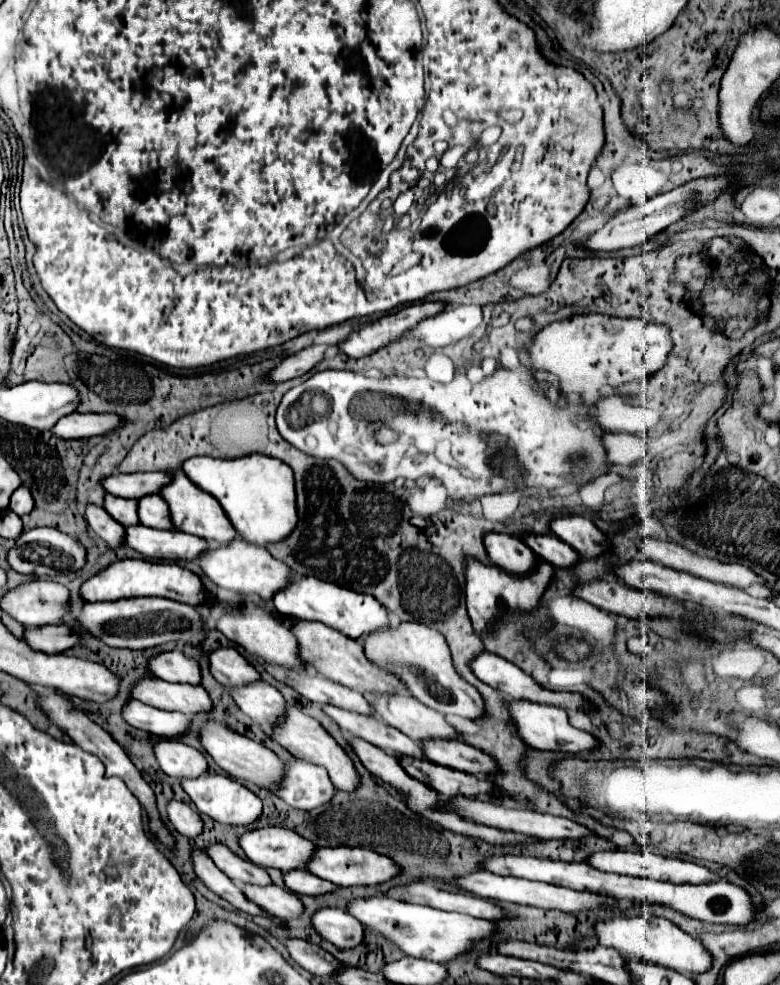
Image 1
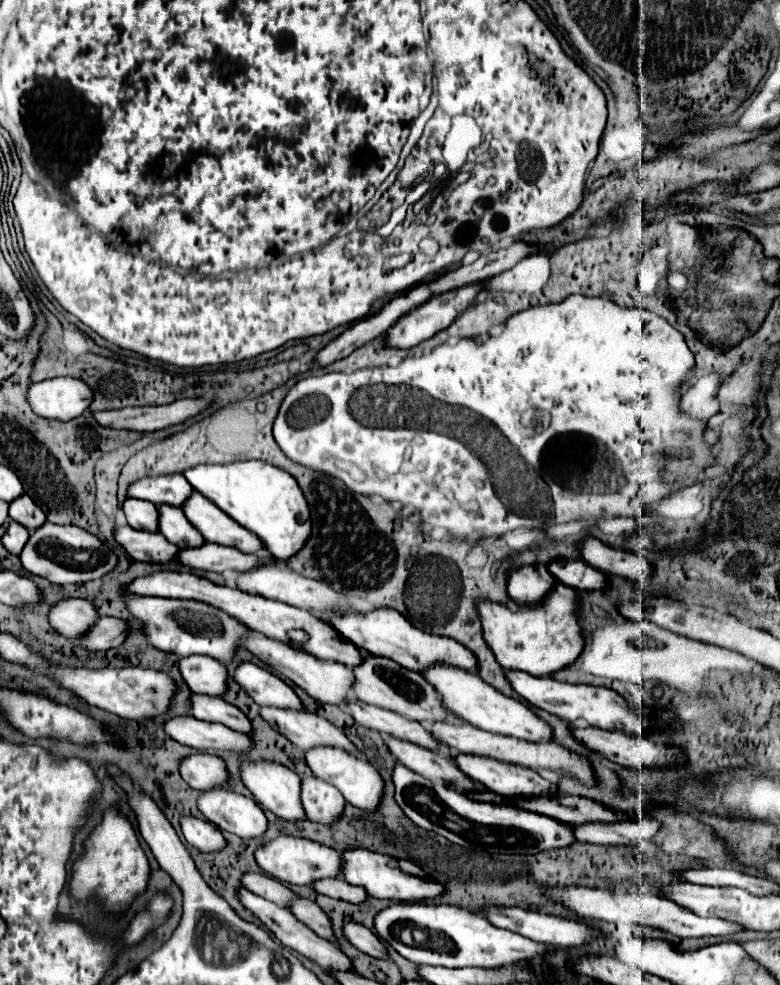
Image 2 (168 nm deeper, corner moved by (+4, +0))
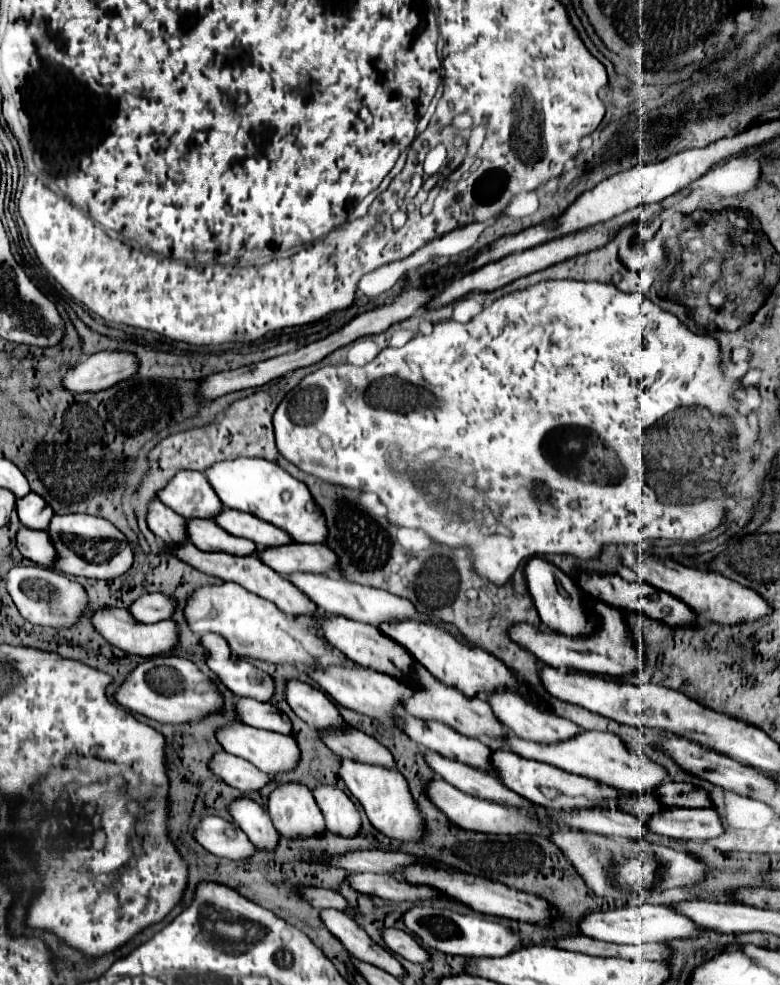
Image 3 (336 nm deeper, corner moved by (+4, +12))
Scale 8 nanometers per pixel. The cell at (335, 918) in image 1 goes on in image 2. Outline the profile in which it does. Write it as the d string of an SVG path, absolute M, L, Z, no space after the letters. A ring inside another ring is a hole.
M345 922L343 924L343 934L345 938L361 952L373 956L373 958L387 958L387 950L385 946L379 942L379 938L369 930L365 928L363 924L359 922Z

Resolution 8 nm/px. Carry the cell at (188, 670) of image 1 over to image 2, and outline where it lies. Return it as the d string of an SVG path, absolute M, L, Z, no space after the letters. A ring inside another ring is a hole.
M187 656L179 658L179 672L187 688L195 694L221 696L225 690L227 670L211 656Z

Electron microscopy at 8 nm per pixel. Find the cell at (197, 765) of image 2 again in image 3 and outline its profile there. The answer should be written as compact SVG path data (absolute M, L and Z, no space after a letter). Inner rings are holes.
M225 750L217 752L209 766L217 776L221 776L229 786L237 788L241 794L259 792L263 786L267 786L275 780L275 776L257 770L247 760L237 758L233 754L227 754Z

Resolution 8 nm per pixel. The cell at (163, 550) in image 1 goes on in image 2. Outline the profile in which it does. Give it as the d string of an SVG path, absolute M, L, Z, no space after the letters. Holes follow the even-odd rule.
M205 542L197 548L179 548L177 562L189 568L213 570L213 572L243 572L253 564L261 564L261 558L255 554L243 554L235 548Z

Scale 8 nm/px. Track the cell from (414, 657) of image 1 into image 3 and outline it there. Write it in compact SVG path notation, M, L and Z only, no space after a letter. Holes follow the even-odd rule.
M499 692L499 694L491 694L489 696L489 704L495 712L495 716L519 738L529 740L529 742L537 742L537 744L557 744L557 742L565 742L571 740L573 736L577 736L581 732L581 726L577 726L571 720L565 720L553 712L541 710L533 704L529 704L523 696L517 696L515 692Z

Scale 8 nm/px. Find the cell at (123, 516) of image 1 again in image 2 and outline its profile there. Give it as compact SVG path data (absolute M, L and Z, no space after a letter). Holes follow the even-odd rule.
M129 498L129 500L123 502L121 510L123 510L123 514L127 518L127 524L131 528L145 530L145 532L155 532L157 530L157 510L155 510L155 504L147 502L147 500Z

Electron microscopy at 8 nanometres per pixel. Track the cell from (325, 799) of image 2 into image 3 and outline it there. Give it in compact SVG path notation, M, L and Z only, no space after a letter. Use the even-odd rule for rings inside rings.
M323 784L315 788L313 796L325 816L327 830L331 834L353 838L361 832L361 816L351 798L341 788Z

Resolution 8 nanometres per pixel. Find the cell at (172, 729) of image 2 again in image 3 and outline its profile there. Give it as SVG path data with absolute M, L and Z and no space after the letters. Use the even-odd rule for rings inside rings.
M245 724L227 726L227 728L219 730L217 740L229 754L245 758L247 762L251 762L253 766L257 766L259 770L269 772L269 774L291 772L299 766L299 760L301 760L301 750L299 750L299 744L293 736L285 736L285 734L269 732L269 730L257 730L257 728L245 726Z

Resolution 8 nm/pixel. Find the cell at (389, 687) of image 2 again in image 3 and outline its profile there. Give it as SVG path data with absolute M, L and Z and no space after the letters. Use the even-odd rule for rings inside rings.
M415 664L415 670L413 670L413 678L415 678L415 684L419 686L419 690L415 690L415 694L405 700L403 704L403 710L409 714L409 716L415 716L415 718L421 718L421 720L435 720L435 722L441 722L441 724L449 724L451 728L455 728L455 732L463 734L463 736L469 736L469 738L477 738L477 740L483 740L491 750L501 750L503 746L503 740L505 740L505 726L497 720L497 716L493 714L489 702L481 696L475 696L475 698L467 698L463 696L461 692L457 692L455 688L451 686L445 686L443 682L439 682L427 668L423 668L421 664Z

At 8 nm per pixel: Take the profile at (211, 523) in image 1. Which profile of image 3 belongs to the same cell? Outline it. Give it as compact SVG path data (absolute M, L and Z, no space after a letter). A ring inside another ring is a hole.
M225 508L215 522L225 528L227 532L231 532L233 536L241 536L247 540L253 540L259 548L275 548L275 546L285 546L285 544L293 544L291 536L287 532L283 532L281 528L255 518L253 514L247 512L239 512L239 510L229 510Z

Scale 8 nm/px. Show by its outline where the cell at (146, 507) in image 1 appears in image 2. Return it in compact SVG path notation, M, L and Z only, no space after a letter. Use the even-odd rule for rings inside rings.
M157 504L159 512L159 532L175 546L197 546L203 544L203 536L185 520L185 514L181 508L175 508L171 504Z

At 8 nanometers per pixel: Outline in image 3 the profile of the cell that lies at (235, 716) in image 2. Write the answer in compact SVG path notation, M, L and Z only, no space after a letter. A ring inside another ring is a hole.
M239 698L237 700L237 716L243 720L243 724L279 732L279 734L293 734L291 720L285 712L275 708L273 704L257 702L251 698Z

